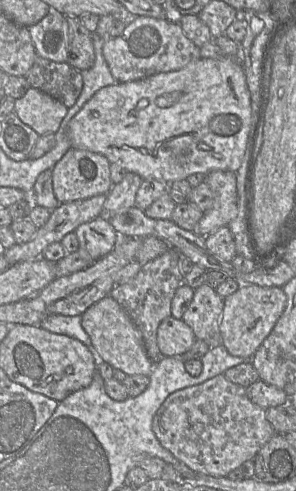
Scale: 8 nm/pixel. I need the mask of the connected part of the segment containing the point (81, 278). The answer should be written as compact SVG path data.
M121 237L114 249L103 258L93 262L84 270L55 278L37 294L45 303L51 315L81 316L90 306L106 296L110 296L115 274L126 265L136 260L136 253L141 248L143 237Z

